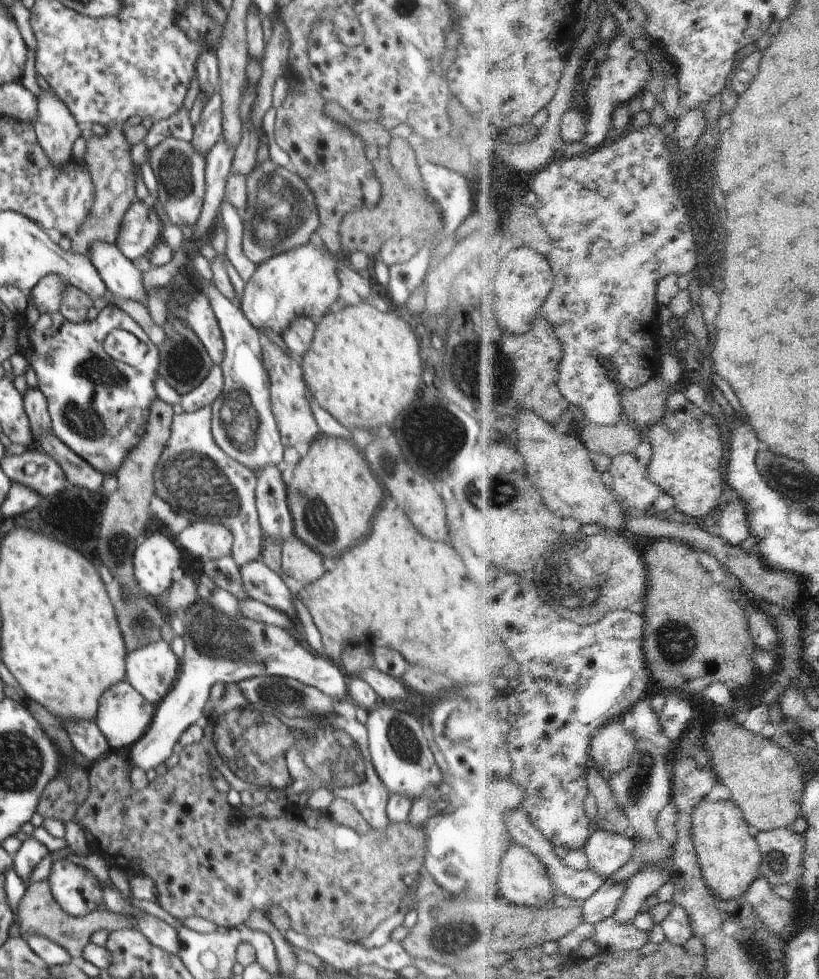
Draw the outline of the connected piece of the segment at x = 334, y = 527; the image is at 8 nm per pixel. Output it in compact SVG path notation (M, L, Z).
M318 434L310 443L308 453L295 465L292 482L286 487L286 502L294 522L294 534L313 551L326 559L336 559L342 550L358 544L370 530L370 520L380 508L382 488L376 480L368 460L352 440Z

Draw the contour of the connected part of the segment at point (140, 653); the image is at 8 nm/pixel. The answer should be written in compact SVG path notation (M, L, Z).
M163 640L127 654L126 680L155 706L168 694L179 670L179 659Z

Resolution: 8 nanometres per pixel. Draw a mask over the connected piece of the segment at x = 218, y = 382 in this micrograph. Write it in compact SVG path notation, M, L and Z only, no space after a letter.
M213 364L210 374L206 376L206 380L198 388L194 388L192 392L183 394L179 404L182 406L184 413L194 412L205 406L211 407L222 394L222 390L224 390L222 366L221 364Z

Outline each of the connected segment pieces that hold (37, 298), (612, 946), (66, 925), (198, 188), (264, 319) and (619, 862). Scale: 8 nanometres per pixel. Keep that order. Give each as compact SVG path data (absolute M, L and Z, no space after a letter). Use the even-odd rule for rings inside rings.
M56 274L44 276L34 288L32 288L28 305L36 307L40 314L52 314L59 312L62 303L62 292L66 290L68 282Z
M608 916L606 920L596 924L596 934L592 936L592 940L601 950L631 951L651 944L650 933L640 930L635 924L618 922L616 916Z
M48 878L42 880L42 882L34 882L29 885L18 908L20 908L18 910L18 926L20 926L20 934L24 939L32 932L40 934L40 936L46 936L52 942L60 944L70 954L72 960L77 962L82 961L84 947L89 943L90 936L94 932L106 930L106 932L112 933L122 929L136 929L136 922L132 918L122 916L122 914L114 914L106 906L104 910L92 911L88 915L73 916L66 914L63 908L60 908L56 900L54 900Z
M168 136L156 148L149 150L150 166L157 178L158 200L171 224L194 228L198 222L205 197L206 160L190 142Z
M311 243L274 255L257 265L254 274L245 283L238 306L257 331L274 330L278 336L282 336L296 318L304 316L314 320L315 316L317 321L328 314L329 307L339 297L338 259L341 255L334 256L327 248Z
M596 830L588 841L588 853L592 870L603 878L612 878L634 858L635 840L631 834L618 834Z

